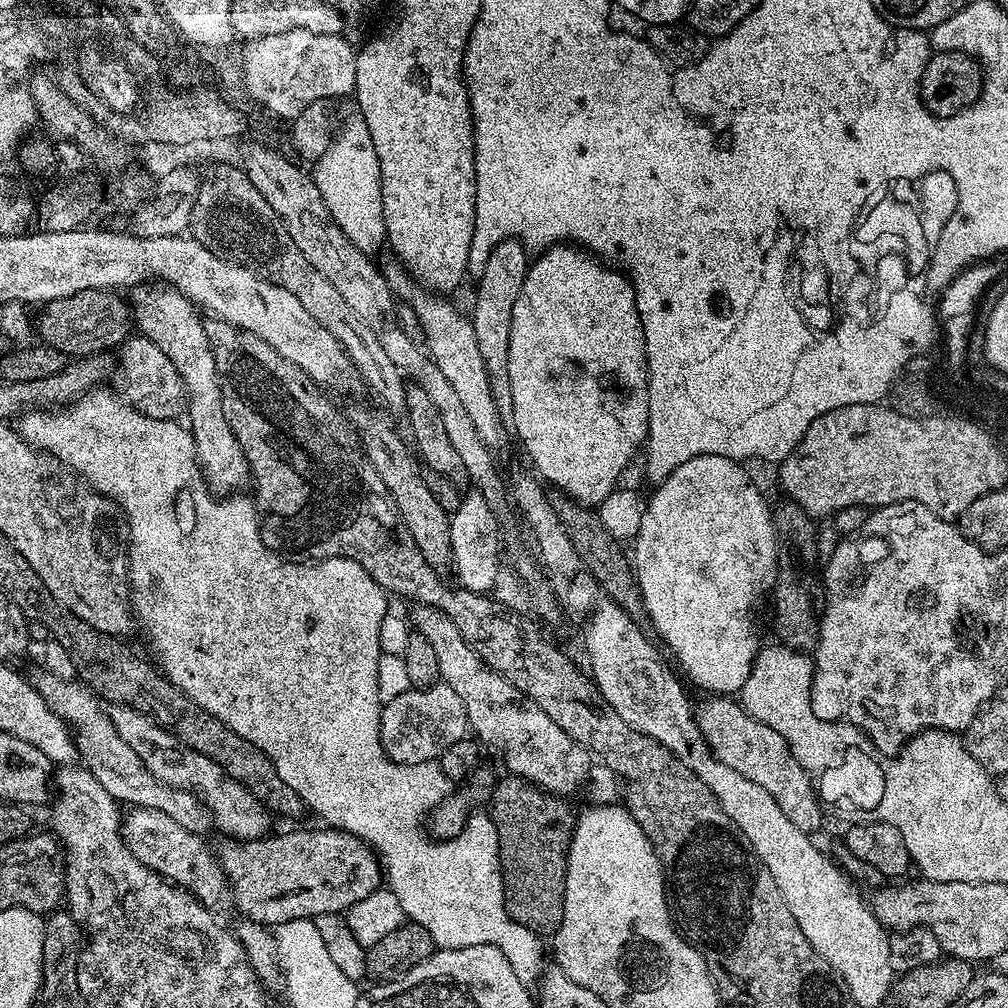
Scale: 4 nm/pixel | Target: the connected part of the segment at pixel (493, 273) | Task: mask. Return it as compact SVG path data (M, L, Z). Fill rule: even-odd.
M519 240L498 242L486 266L478 273L480 285L476 288L476 305L470 311L474 338L478 338L478 351L482 353L482 366L486 366L486 374L490 378L490 394L494 394L498 414L505 422L511 421L514 402L514 394L510 394L510 322L529 263L529 251Z

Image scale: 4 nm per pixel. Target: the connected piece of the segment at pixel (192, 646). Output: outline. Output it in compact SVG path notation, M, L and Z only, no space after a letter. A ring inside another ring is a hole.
M96 390L85 394L79 400L61 407L59 410L32 410L21 415L18 420L21 429L36 424L32 432L23 433L24 440L41 452L51 454L58 458L65 469L73 468L80 476L89 480L95 491L101 496L107 496L115 502L128 522L128 579L132 594L132 607L137 621L144 623L148 636L152 639L152 648L156 651L158 667L176 688L188 696L202 710L206 710L214 718L218 718L227 728L234 730L246 742L260 749L270 758L274 770L278 770L278 778L290 786L298 794L301 805L313 808L327 827L332 830L348 832L363 840L373 852L376 853L381 865L383 875L386 877L387 887L404 904L405 917L411 923L422 926L430 934L433 945L437 949L465 948L489 944L502 954L514 966L514 974L524 984L535 985L539 981L540 973L546 967L544 961L544 948L541 937L531 932L526 926L514 922L504 905L504 883L500 873L500 847L498 846L498 830L491 822L484 824L469 823L466 828L466 837L455 841L456 856L436 856L436 844L424 833L423 824L429 819L433 808L448 799L454 785L451 780L442 774L439 763L431 764L396 764L384 752L380 741L380 709L382 707L378 698L378 658L381 650L379 646L379 631L382 620L390 612L389 597L383 588L358 566L356 560L347 560L335 556L329 560L315 562L297 562L291 558L279 556L272 552L262 542L260 537L260 517L256 511L255 503L247 495L237 495L235 498L217 498L210 491L204 473L200 471L200 463L196 461L196 447L192 441L192 433L183 423L176 420L159 420L150 418L132 405L124 403L119 396Z

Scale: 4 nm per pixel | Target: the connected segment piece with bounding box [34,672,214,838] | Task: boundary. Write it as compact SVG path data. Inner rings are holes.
M40 672L34 679L34 687L46 706L50 706L50 710L54 710L54 714L58 714L58 718L65 720L72 729L83 767L94 774L94 778L98 778L98 783L106 789L106 794L110 794L124 806L162 810L162 814L174 818L178 826L190 830L195 836L207 837L207 832L213 831L214 821L203 802L189 792L171 788L154 778L154 774L146 770L142 758L138 758L138 754L134 754L134 750L130 750L130 746L122 742L118 730L114 730L114 722L108 716L105 705L96 693L79 679L71 679L63 680L52 672Z

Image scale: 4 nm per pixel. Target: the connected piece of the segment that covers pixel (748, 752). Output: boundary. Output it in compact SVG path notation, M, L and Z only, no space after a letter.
M716 694L704 705L698 708L698 723L700 733L704 741L712 749L712 755L716 756L730 770L738 770L742 778L750 778L750 782L758 782L778 802L782 814L798 826L798 830L809 834L816 834L820 828L820 816L822 817L822 805L816 797L816 785L813 777L800 764L800 757L792 753L792 748L766 722L758 722L745 710L743 704L724 694Z

